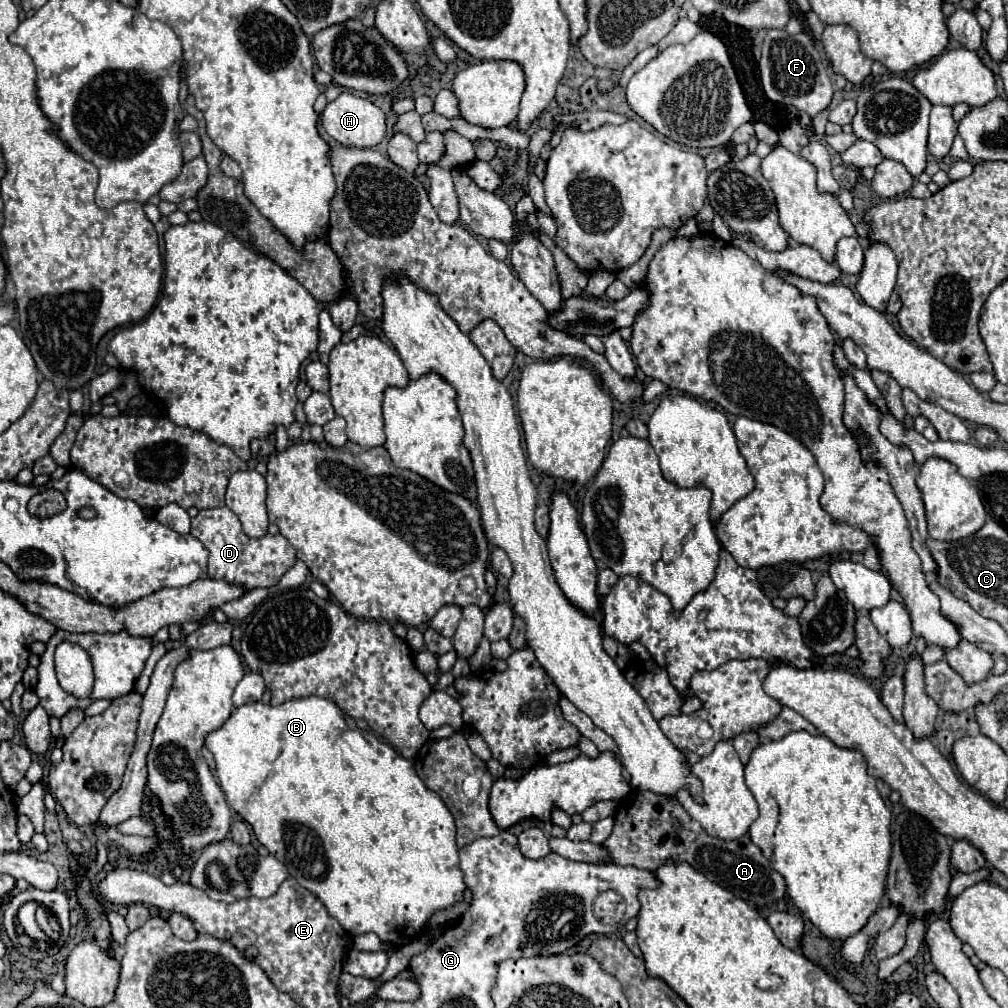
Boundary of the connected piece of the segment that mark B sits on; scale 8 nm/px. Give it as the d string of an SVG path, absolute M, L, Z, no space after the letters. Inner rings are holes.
M307 696L307 698L293 698L287 700L279 706L263 704L263 702L249 702L231 712L227 722L217 728L215 732L205 736L205 746L211 750L215 764L217 764L217 778L221 784L221 790L227 796L227 804L243 816L251 826L257 836L257 840L273 854L277 860L281 860L289 874L309 892L313 892L327 908L327 912L341 922L341 926L351 934L365 934L365 932L375 932L381 940L391 942L393 946L401 948L403 944L409 944L413 936L417 936L429 916L435 910L449 908L457 900L461 900L465 892L463 884L463 872L459 868L459 856L457 856L457 844L455 844L455 822L451 812L445 808L443 800L425 788L423 780L417 776L413 764L399 756L389 744L381 742L375 734L359 730L355 720L351 716L345 716L337 704L329 698L319 698L319 696Z

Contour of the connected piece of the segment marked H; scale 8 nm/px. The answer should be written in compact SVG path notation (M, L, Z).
M349 92L339 94L333 102L325 106L325 110L321 112L321 124L331 138L335 138L339 144L349 148L373 148L385 136L385 114L381 112L381 108Z

